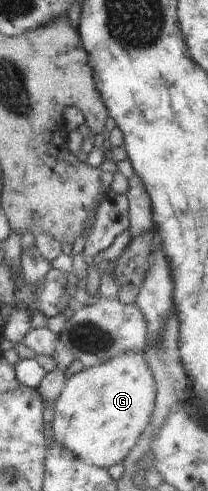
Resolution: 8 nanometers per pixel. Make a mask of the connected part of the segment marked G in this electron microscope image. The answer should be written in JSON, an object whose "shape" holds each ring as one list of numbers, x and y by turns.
{"shape":[[143,352,123,353,119,357,110,358,103,364,84,368,66,379,61,395,55,401,55,417,51,423,51,433,53,433,51,437,55,443,69,449,81,461,103,470,127,459,131,449,137,445,141,433,149,425,153,405,157,399,157,383,155,383,151,367,147,365,143,357]]}

